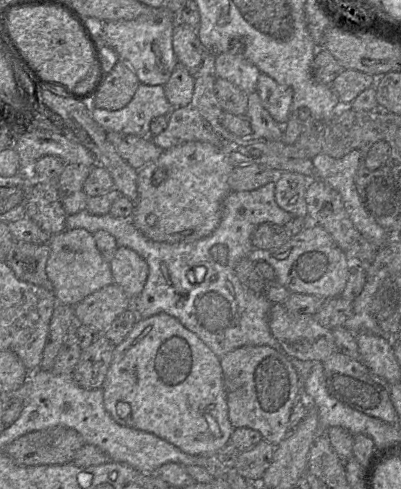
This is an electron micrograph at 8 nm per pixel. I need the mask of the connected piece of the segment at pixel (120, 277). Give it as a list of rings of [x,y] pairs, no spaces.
[[[117,247],[109,265],[114,284],[122,288],[130,299],[142,292],[148,276],[148,264],[138,253]]]

